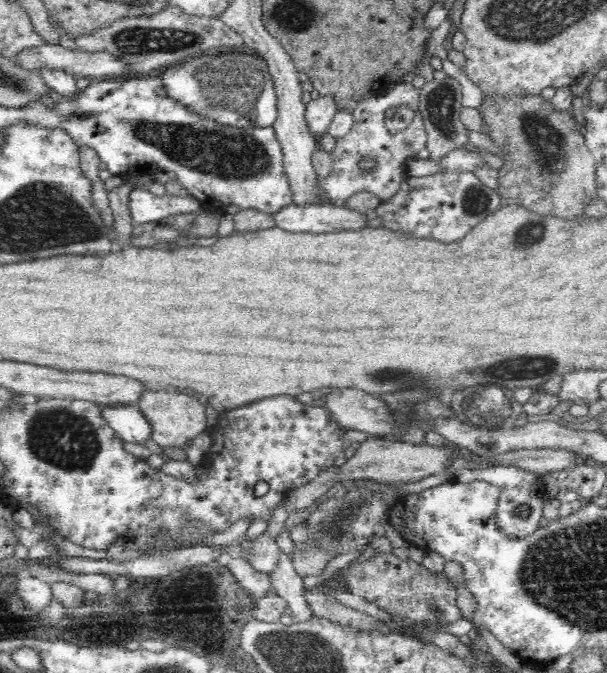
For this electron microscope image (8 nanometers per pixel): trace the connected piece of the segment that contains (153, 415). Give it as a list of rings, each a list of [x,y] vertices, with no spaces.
[[[173,389],[154,392],[146,390],[138,406],[152,425],[152,439],[163,449],[179,448],[184,451],[194,442],[198,434],[202,434],[204,430],[208,431],[210,427],[206,419],[206,408],[199,403],[197,395],[178,393]]]

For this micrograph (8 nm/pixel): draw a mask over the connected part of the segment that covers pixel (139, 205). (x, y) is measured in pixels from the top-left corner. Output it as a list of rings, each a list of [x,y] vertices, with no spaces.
[[[145,187],[133,189],[129,197],[130,213],[135,225],[147,225],[173,215],[198,212],[200,202],[192,196],[184,198],[166,192],[164,196],[152,195]]]

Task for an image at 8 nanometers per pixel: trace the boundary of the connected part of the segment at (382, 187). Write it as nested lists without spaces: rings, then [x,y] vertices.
[[[402,81],[396,83],[392,89],[384,88],[379,92],[368,93],[358,101],[353,110],[354,124],[346,136],[337,139],[332,154],[334,157],[332,172],[321,182],[333,206],[346,206],[351,196],[362,191],[375,194],[380,202],[392,201],[392,198],[399,194],[400,187],[407,177],[407,159],[414,158],[426,144],[427,132],[423,116],[419,111],[420,94],[421,88]]]

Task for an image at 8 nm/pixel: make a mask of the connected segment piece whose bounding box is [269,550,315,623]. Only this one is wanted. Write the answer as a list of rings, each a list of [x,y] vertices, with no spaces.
[[[278,551],[277,565],[269,572],[273,593],[281,596],[291,608],[294,622],[310,622],[315,614],[308,603],[304,582],[294,570],[286,552]]]

